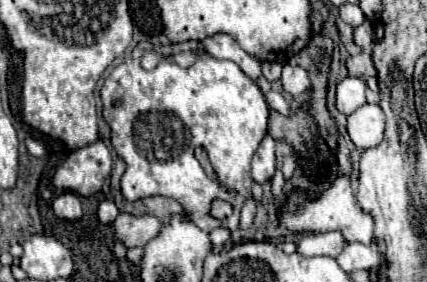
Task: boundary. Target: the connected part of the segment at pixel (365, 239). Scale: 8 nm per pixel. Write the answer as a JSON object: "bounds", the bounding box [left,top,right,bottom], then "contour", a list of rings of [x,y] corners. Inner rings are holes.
{"bounds":[278,175,374,243],"contour":[[[338,175],[328,189],[324,189],[320,195],[312,197],[304,189],[292,189],[290,195],[286,195],[284,203],[278,209],[278,227],[288,229],[292,233],[328,233],[328,231],[340,231],[348,243],[374,243],[374,219],[370,213],[362,211],[358,207],[358,201],[354,197],[352,181],[348,175]]]}

